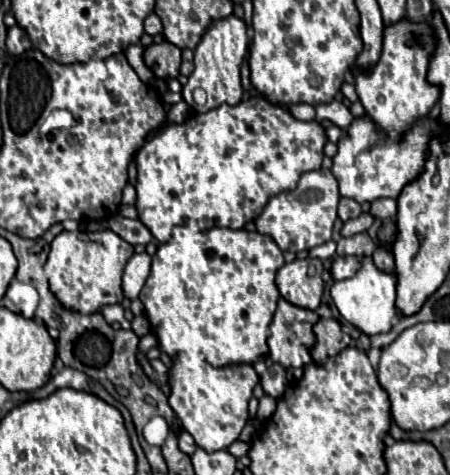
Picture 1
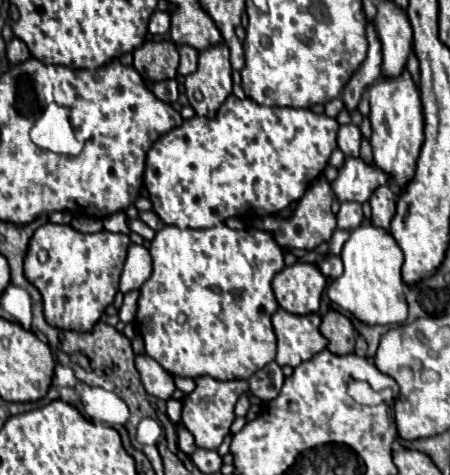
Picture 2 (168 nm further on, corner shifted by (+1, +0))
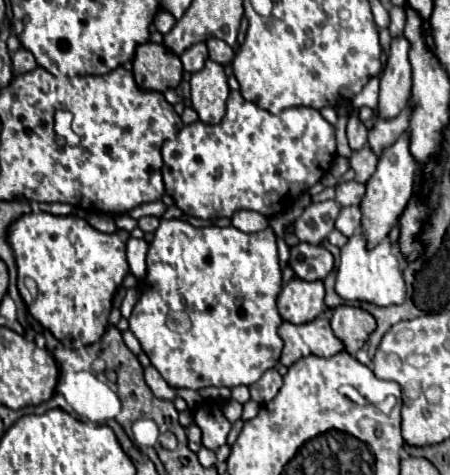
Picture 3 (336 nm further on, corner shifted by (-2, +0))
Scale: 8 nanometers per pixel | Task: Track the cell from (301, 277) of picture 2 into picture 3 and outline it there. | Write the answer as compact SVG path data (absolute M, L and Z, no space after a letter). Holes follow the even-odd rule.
M291 279L277 299L277 309L283 321L293 325L303 325L313 321L323 311L325 289L321 281L301 281Z

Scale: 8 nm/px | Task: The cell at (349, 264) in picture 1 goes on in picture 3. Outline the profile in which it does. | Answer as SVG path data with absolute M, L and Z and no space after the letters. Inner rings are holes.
M301 241L289 249L289 265L303 281L323 281L333 269L333 255L323 245Z

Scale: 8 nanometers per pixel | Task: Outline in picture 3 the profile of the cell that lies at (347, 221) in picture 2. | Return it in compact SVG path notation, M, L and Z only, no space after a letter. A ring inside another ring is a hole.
M341 207L341 213L335 221L335 229L341 231L345 237L351 237L359 229L361 213L357 207Z

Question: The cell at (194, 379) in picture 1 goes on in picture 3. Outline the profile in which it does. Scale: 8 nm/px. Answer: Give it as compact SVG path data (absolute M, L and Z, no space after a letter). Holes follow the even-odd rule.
M205 401L195 411L195 425L203 431L203 445L211 451L217 451L221 445L225 445L231 423L225 419L221 405L215 401Z

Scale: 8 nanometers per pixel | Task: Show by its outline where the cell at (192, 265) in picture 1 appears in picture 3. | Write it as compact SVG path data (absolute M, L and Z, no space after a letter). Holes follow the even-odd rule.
M161 219L159 229L155 231L155 239L149 245L147 253L147 275L143 277L141 283L141 295L137 305L133 307L131 319L129 319L129 329L131 333L139 339L141 349L147 353L151 359L151 365L161 373L161 377L169 383L169 387L175 389L203 389L203 387L237 387L237 385L253 385L267 369L273 369L279 361L283 341L277 335L279 325L283 319L279 317L277 311L277 295L281 291L281 269L279 269L279 257L277 257L277 243L273 229L267 227L259 233L243 233L235 227L193 227L187 221L181 219Z

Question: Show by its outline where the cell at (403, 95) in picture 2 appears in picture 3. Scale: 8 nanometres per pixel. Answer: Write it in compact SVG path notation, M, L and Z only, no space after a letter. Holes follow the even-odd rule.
M403 133L379 157L377 171L367 181L367 193L359 205L359 209L361 209L361 235L367 241L367 249L373 249L375 245L379 245L389 235L393 225L399 221L409 199L413 197L415 175L417 175L417 165L409 153L409 133Z

